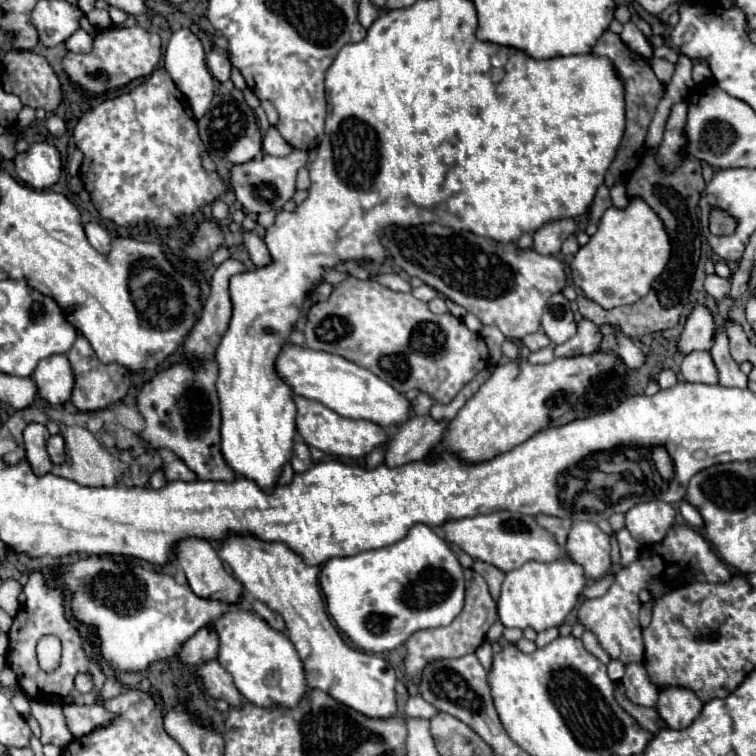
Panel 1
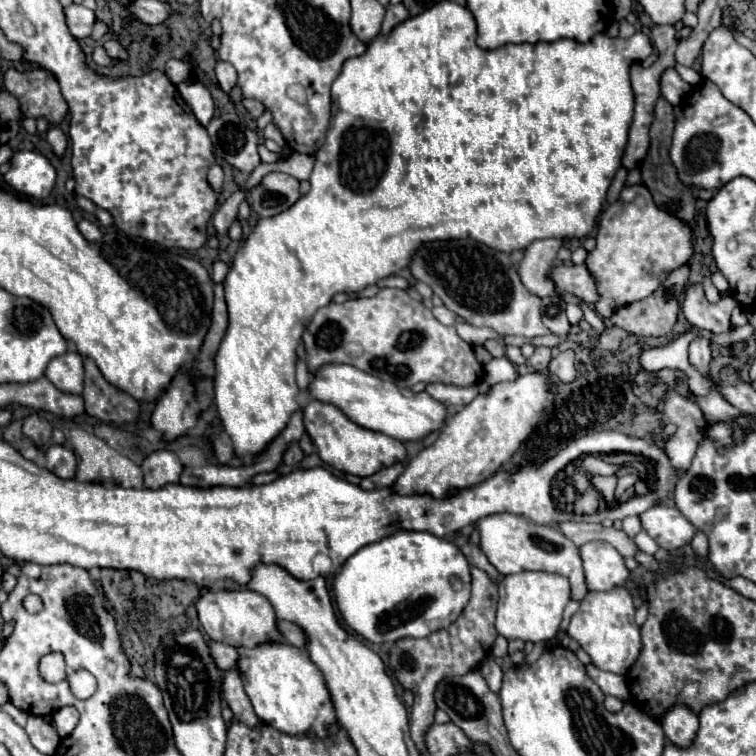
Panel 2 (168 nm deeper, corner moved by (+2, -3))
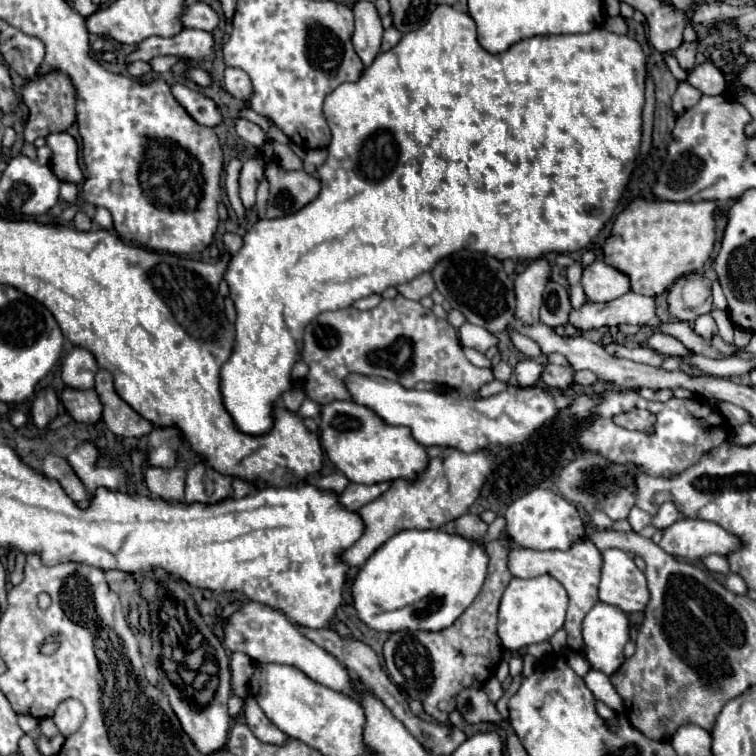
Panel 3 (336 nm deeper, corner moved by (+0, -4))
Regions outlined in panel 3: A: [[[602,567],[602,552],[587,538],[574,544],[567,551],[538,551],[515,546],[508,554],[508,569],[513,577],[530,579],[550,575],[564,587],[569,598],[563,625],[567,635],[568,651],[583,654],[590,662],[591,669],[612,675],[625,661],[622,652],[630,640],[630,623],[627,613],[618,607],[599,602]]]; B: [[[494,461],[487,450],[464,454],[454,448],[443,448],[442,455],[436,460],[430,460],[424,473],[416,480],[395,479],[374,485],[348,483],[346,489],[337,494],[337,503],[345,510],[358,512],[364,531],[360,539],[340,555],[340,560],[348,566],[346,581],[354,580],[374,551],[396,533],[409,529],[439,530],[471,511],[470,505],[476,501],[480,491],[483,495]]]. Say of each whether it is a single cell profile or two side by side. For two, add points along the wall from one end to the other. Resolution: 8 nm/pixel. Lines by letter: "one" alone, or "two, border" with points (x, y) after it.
A: two, border (598, 601), (586, 613), (582, 621), (581, 634), (584, 654)
B: two, border (390, 482), (387, 489), (364, 504), (358, 511)

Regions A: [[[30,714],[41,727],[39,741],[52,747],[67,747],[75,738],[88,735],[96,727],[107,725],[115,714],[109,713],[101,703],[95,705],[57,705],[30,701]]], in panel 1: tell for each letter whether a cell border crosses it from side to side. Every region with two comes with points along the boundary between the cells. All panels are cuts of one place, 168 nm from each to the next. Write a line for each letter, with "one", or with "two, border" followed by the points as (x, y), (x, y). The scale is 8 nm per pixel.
A: two, border (61, 706), (65, 725), (75, 737)

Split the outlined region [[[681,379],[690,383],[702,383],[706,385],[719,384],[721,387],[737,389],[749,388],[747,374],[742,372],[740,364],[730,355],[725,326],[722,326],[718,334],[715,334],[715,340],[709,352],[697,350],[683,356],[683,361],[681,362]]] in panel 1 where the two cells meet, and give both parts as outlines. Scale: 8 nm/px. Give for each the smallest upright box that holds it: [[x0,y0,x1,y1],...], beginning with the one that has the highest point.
[[710,326,749,389],[681,351,719,384]]

